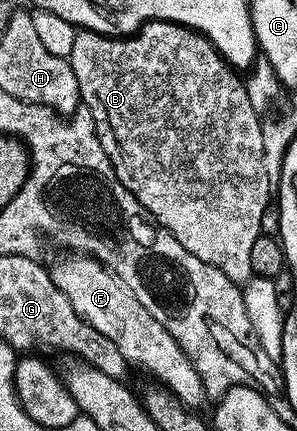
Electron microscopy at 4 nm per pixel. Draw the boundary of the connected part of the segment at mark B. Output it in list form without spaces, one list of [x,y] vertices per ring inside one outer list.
[[[151,20],[148,24],[142,25],[138,31],[133,32],[131,36],[123,38],[103,36],[87,30],[77,31],[74,38],[74,50],[70,50],[66,59],[72,65],[74,78],[78,78],[78,90],[83,107],[88,108],[94,118],[96,135],[100,137],[106,154],[112,159],[112,164],[116,168],[116,178],[120,184],[126,186],[126,190],[138,193],[139,199],[143,201],[158,199],[160,192],[156,188],[141,190],[140,183],[168,183],[168,189],[164,192],[164,196],[168,200],[157,202],[157,212],[156,216],[154,215],[155,223],[164,230],[176,228],[175,238],[195,259],[200,259],[205,265],[211,265],[213,269],[219,269],[226,278],[232,280],[236,285],[247,284],[249,280],[253,279],[250,270],[250,250],[254,247],[254,238],[258,238],[262,234],[263,228],[260,227],[264,224],[264,211],[268,208],[270,189],[267,184],[265,167],[262,166],[262,118],[250,106],[245,81],[229,67],[224,57],[217,52],[206,37],[200,35],[199,32],[193,32],[190,28],[185,28],[183,24],[175,24],[169,20]]]

